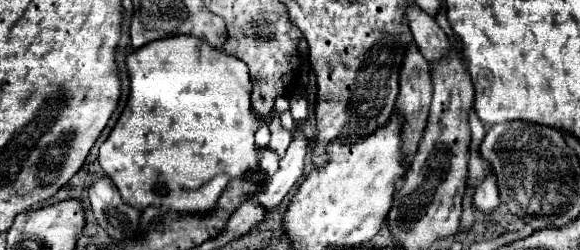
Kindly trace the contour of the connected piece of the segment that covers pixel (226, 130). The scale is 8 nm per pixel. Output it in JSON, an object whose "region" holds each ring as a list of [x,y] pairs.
{"region":[[[178,35],[174,39],[160,39],[160,41],[154,41],[142,49],[136,49],[134,53],[130,53],[126,57],[126,69],[128,69],[128,77],[130,77],[130,97],[128,97],[128,103],[126,103],[120,119],[116,121],[112,133],[100,147],[98,161],[104,169],[104,173],[116,183],[124,203],[128,203],[130,207],[136,207],[140,211],[144,211],[146,207],[158,207],[160,211],[174,211],[174,213],[188,213],[188,215],[214,213],[214,207],[216,207],[224,187],[230,183],[230,179],[242,179],[242,177],[248,177],[250,173],[260,171],[258,157],[256,157],[258,145],[254,141],[254,135],[256,135],[256,129],[262,127],[262,119],[254,113],[254,109],[250,105],[252,79],[250,79],[246,63],[234,59],[232,55],[226,55],[222,49],[214,49],[214,47],[202,43],[202,39],[194,39],[190,35]]]}

